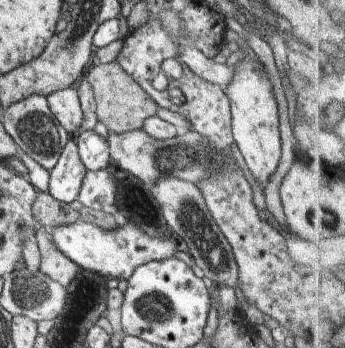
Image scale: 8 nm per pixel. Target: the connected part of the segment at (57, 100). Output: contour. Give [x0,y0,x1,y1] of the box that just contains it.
[46,85,83,138]

